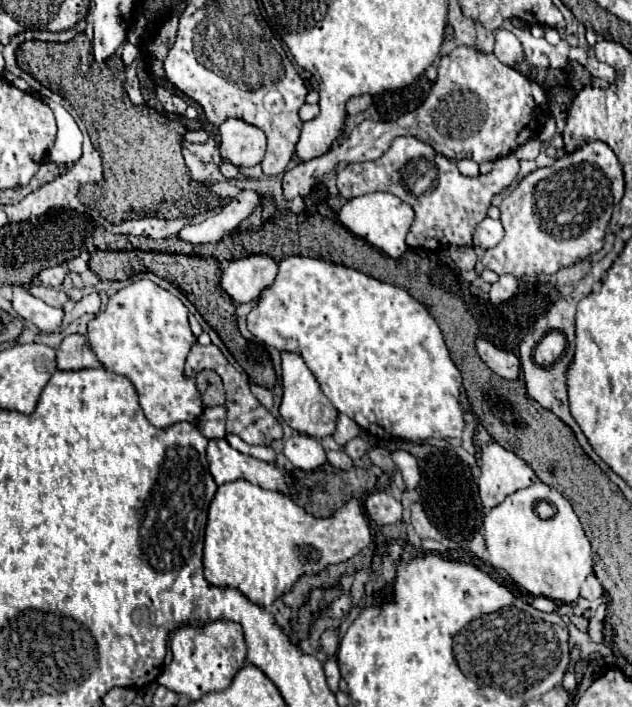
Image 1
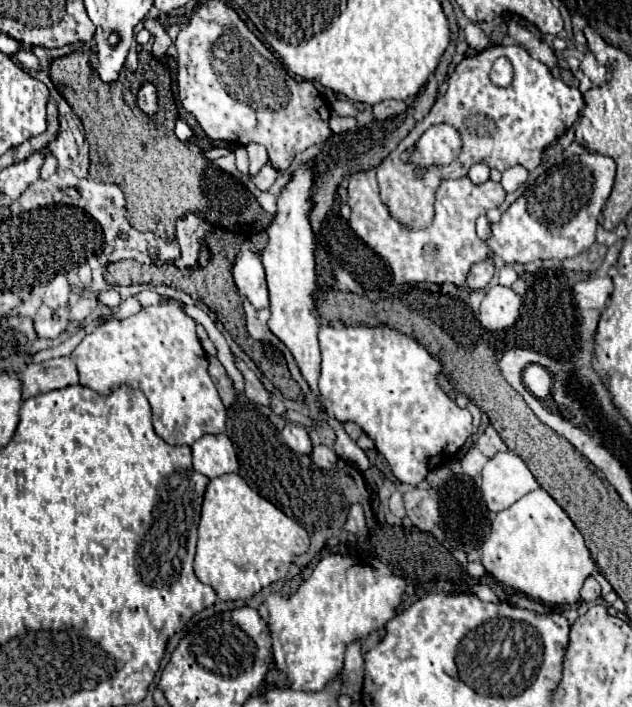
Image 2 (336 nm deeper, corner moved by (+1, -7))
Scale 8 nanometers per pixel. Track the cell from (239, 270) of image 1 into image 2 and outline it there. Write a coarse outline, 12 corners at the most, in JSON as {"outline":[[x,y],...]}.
{"outline":[[244,251],[234,269],[238,293],[254,309],[268,307],[258,253]]}

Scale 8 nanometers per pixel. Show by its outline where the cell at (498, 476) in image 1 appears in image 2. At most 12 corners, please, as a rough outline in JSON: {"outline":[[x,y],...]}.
{"outline":[[512,451],[482,469],[482,495],[492,513],[534,489],[536,479]]}

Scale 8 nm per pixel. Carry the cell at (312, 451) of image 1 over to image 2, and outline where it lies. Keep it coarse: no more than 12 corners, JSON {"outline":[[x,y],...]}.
{"outline":[[286,423],[282,439],[294,453],[312,453],[302,425]]}

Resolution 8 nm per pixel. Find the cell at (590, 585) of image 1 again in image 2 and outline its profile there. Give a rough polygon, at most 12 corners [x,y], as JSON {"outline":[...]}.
{"outline":[[594,577],[584,581],[580,596],[586,603],[600,599]]}

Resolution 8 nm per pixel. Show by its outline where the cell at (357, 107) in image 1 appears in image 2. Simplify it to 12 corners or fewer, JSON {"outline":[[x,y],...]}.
{"outline":[[382,101],[372,107],[376,119],[388,119],[406,109],[404,101]]}

